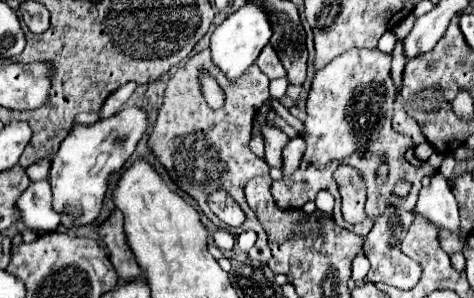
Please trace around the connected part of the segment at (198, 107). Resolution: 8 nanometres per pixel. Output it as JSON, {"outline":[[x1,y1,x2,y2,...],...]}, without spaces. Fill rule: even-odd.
{"outline":[[202,50,202,52,194,54,184,66,180,66,178,72,168,80,168,86,164,92,164,102,158,110,154,130,148,138,150,152,168,170,168,176,172,178,172,182,176,182,186,194,190,194,198,202,200,210,208,216,208,220,212,220,218,228,228,228,238,234,244,230,254,230,258,234,258,240,250,252,250,258,254,258,254,260,268,260,272,256,264,228,256,222,250,222,250,208,244,200,244,184,252,176,268,174,268,164,262,158,258,158,254,152,250,152,250,148,248,148,254,114,264,104,266,94,268,94,268,76,256,64,252,64,252,68,248,68,248,72,236,84,228,84,228,80,224,80,224,74,216,72,216,68,212,68,210,50],[200,70,213,75,218,86,222,88,222,92,226,96,222,108,212,110,206,102,206,98,202,96,200,82,198,82],[216,188,226,190,244,210,246,222,240,228,226,226,222,220,218,220,210,212,206,198]]}

